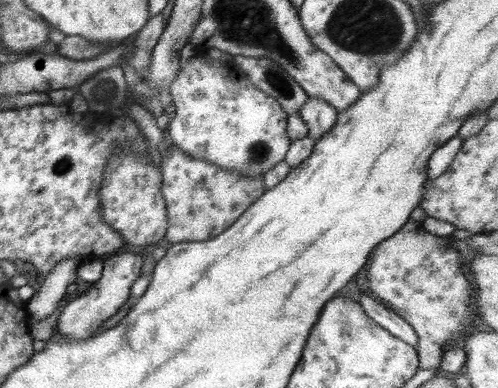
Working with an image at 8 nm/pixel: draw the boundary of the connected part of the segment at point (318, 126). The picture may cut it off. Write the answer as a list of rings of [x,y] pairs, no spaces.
[[[308,97],[299,114],[308,127],[307,136],[316,142],[334,126],[336,110],[324,99]]]

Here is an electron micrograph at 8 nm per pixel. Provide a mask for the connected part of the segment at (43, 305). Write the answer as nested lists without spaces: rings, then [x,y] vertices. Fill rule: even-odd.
[[[64,259],[50,269],[39,291],[26,303],[30,322],[46,318],[58,308],[58,303],[66,296],[68,285],[76,282],[80,265],[76,259]]]

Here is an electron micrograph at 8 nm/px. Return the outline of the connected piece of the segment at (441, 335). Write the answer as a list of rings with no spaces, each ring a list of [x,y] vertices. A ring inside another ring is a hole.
[[[409,220],[398,232],[376,245],[370,258],[368,284],[374,292],[376,300],[396,312],[414,328],[419,339],[417,356],[419,368],[439,369],[446,348],[453,345],[459,337],[468,335],[473,321],[476,306],[474,305],[474,289],[462,273],[460,254],[452,248],[452,236],[436,236],[426,231],[418,221]]]

